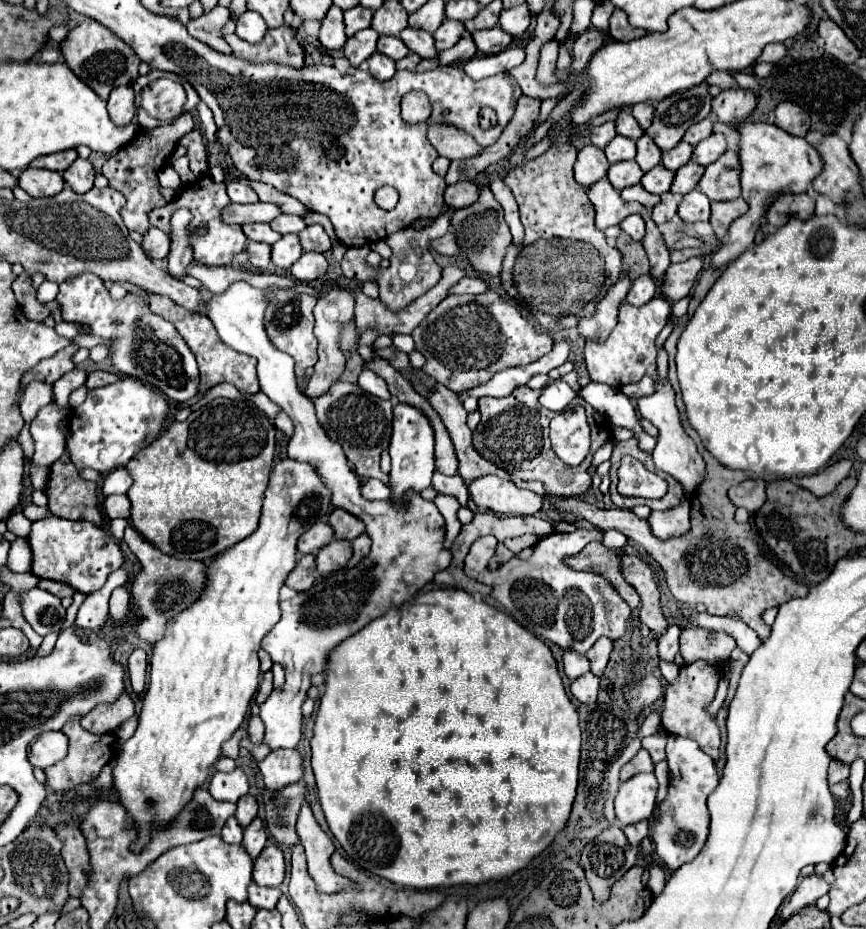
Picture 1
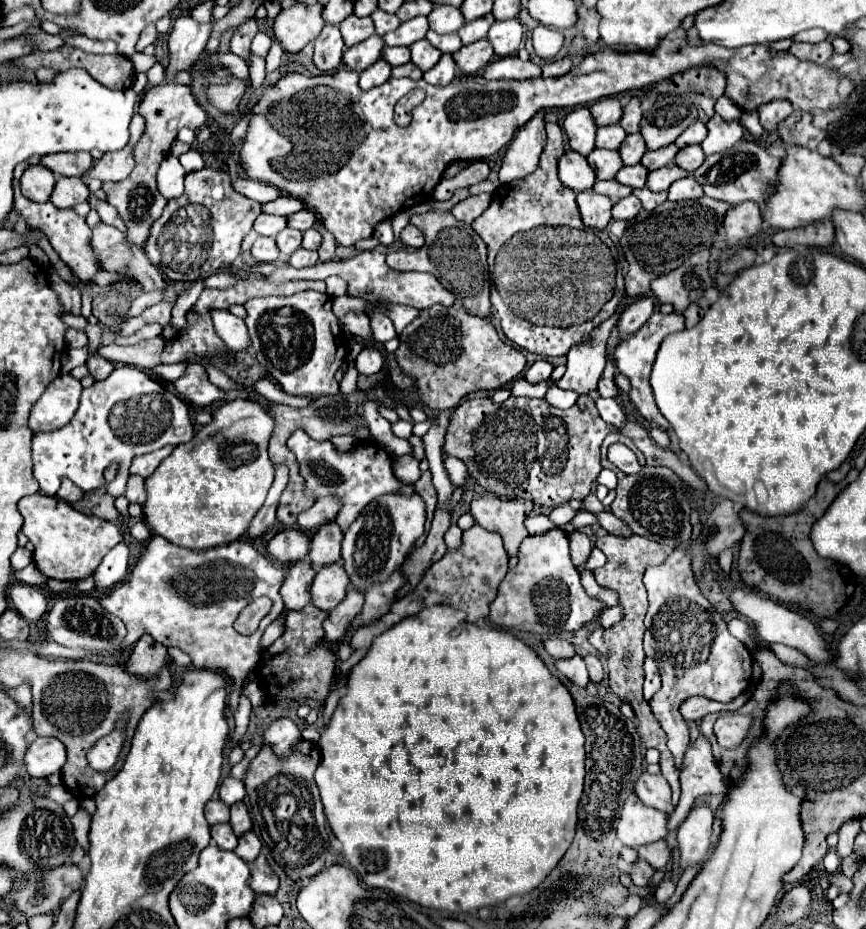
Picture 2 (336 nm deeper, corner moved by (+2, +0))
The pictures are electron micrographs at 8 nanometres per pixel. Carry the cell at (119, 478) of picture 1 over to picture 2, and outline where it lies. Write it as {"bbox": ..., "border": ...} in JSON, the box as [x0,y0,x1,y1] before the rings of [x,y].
{"bbox":[129,445,173,477],"border":[[[167,445],[167,447],[159,449],[159,451],[153,451],[153,453],[135,457],[133,459],[133,465],[129,467],[129,473],[131,475],[139,475],[139,477],[149,477],[171,451],[173,451],[173,445]]]}

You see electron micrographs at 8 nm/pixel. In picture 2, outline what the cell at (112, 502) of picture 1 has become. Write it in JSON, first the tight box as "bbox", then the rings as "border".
{"bbox":[125,475,147,505],"border":[[[137,475],[129,477],[125,497],[127,497],[129,503],[139,503],[139,505],[145,503],[147,497],[145,497],[145,489],[143,489],[143,477],[137,477]]]}

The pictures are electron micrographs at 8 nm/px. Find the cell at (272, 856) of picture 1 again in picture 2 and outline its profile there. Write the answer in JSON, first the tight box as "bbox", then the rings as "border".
{"bbox":[249,853,279,895],"border":[[[263,853],[251,863],[249,885],[255,893],[267,893],[267,895],[275,895],[275,891],[279,889],[279,877],[273,873]]]}

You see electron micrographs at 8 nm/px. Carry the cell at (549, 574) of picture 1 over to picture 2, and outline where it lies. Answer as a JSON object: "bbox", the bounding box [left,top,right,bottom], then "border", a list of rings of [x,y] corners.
{"bbox":[489,529,607,635],"border":[[[551,529],[543,535],[531,535],[521,543],[519,563],[509,569],[499,585],[495,601],[489,605],[489,619],[505,629],[531,631],[539,635],[553,635],[561,631],[579,631],[589,621],[607,609],[595,597],[589,597],[581,585],[579,573],[569,557],[569,539],[561,529]]]}

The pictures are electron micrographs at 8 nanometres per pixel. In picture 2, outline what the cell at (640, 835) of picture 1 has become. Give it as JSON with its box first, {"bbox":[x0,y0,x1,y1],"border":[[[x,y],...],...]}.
{"bbox":[637,839,671,869],"border":[[[663,839],[655,841],[653,845],[641,845],[641,849],[637,849],[637,851],[639,851],[639,857],[645,859],[655,869],[663,869],[671,857],[669,845]]]}

